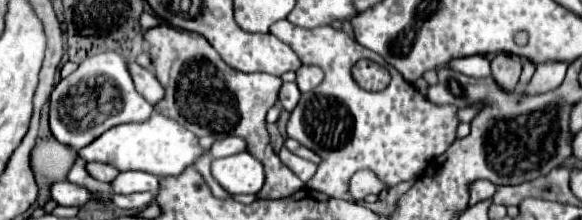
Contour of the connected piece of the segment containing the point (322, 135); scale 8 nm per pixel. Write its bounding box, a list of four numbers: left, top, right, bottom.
[269,19,457,199]

